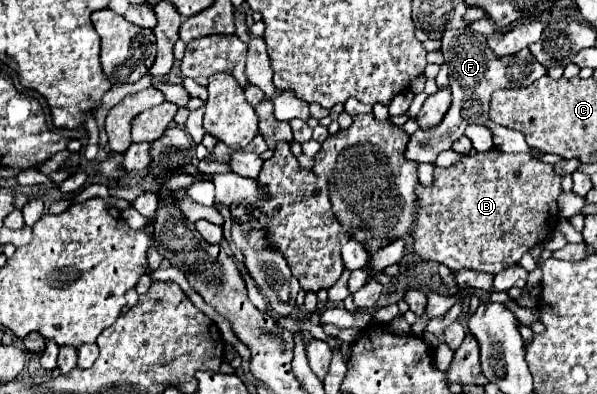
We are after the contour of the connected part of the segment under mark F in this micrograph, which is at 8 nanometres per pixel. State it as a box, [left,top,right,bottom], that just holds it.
[406,29,546,163]

